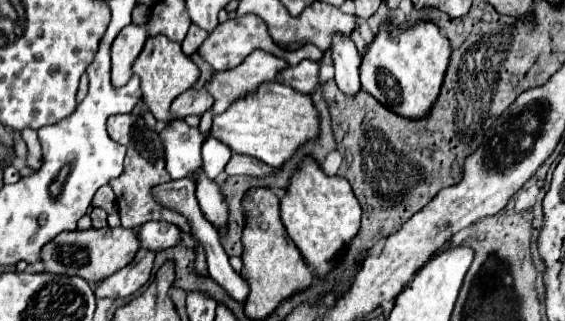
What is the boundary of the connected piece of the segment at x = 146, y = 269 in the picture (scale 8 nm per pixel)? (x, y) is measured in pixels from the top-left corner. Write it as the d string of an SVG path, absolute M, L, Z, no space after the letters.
M140 249L130 265L126 265L124 269L114 273L106 281L98 283L96 297L118 299L118 297L128 297L128 295L136 293L150 279L150 273L154 267L154 257L156 257L154 251Z

